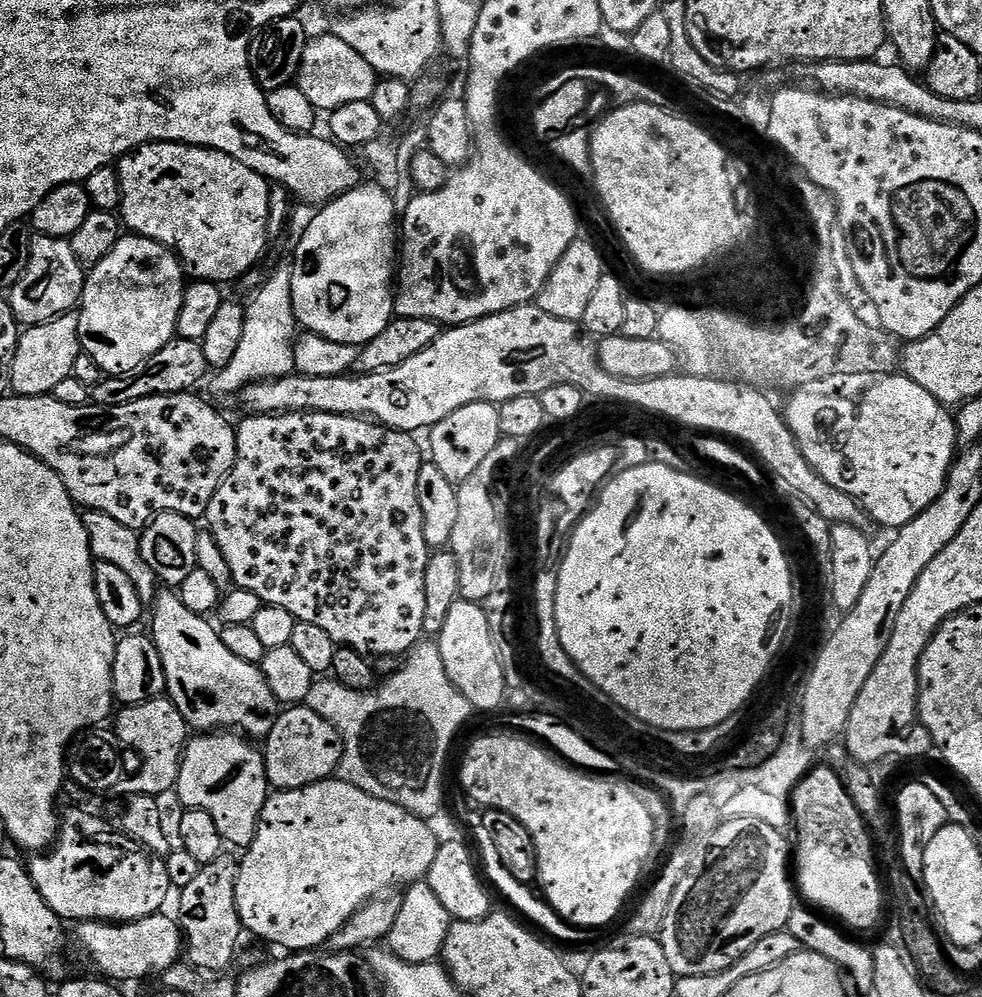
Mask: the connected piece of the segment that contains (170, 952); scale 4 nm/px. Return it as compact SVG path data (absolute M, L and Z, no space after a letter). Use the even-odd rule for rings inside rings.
M157 914L141 916L139 920L129 920L113 924L107 920L86 920L75 925L76 940L84 947L92 964L109 981L140 980L143 976L163 974L182 956L180 926L171 915Z

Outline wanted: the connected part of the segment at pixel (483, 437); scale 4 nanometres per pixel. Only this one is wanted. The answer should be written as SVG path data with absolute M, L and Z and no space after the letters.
M474 402L470 406L462 406L462 410L454 410L454 414L442 418L427 433L428 448L432 451L430 463L442 470L442 475L452 484L459 486L482 466L482 462L498 446L502 439L502 425L498 422L498 407L486 402Z

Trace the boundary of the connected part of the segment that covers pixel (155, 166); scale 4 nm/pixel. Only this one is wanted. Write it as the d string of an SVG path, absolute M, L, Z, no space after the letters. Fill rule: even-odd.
M153 142L143 144L141 148L135 148L133 152L127 152L118 161L118 175L120 178L120 206L118 215L123 227L129 233L145 236L154 242L163 244L169 252L176 253L181 264L184 266L185 273L192 280L209 280L212 284L227 286L231 280L239 281L249 270L257 267L261 263L260 259L264 256L264 247L270 243L268 235L268 215L270 214L270 187L269 181L258 175L250 166L230 158L230 154L222 154L213 148L202 148L195 144L178 144L175 142Z

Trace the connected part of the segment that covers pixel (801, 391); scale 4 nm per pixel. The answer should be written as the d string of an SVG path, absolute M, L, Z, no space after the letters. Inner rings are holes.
M836 372L793 391L789 395L792 397L788 400L788 409L785 407L782 415L814 471L822 474L830 486L842 490L842 494L850 494L875 523L877 520L882 527L895 530L918 518L918 514L942 494L952 461L958 455L956 421L953 413L938 403L934 394L926 394L926 390L910 377L888 374L876 381L860 404L855 404L847 398L860 395L867 388L869 379L865 375Z

